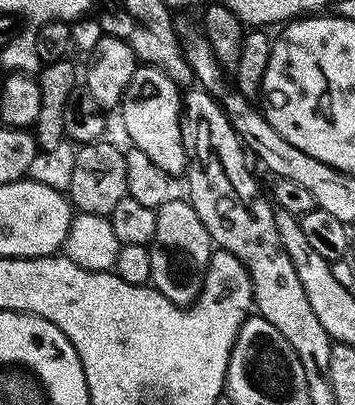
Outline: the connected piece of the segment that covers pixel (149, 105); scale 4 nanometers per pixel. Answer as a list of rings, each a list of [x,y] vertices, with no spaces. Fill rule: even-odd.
[[[140,66],[129,84],[126,100],[122,111],[131,147],[144,151],[168,176],[183,177],[190,163],[190,144],[184,130],[181,85],[175,84],[162,70]]]

